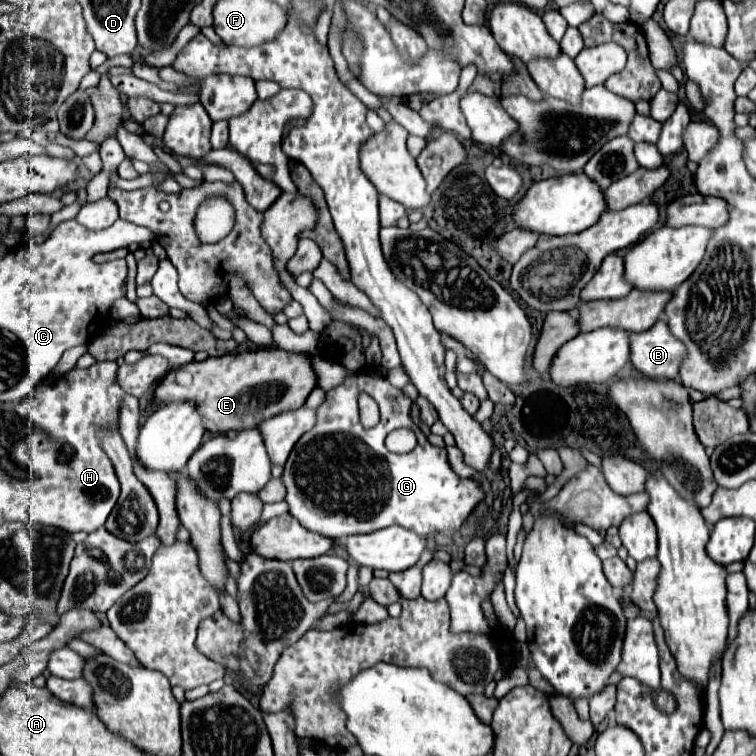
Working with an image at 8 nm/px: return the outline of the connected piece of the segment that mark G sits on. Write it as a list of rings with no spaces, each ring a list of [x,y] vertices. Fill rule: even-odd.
[[[361,369],[349,371],[341,385],[325,393],[325,401],[317,407],[315,427],[299,439],[287,459],[283,483],[287,487],[285,501],[289,503],[289,513],[305,529],[327,535],[329,539],[343,539],[357,533],[373,533],[391,525],[399,525],[421,537],[429,537],[435,531],[447,533],[459,529],[485,497],[481,483],[477,479],[461,479],[459,475],[455,475],[449,465],[447,451],[427,441],[423,431],[411,421],[409,411],[411,399],[401,389],[393,387],[385,377],[371,375]],[[361,393],[371,395],[381,409],[381,421],[371,429],[365,429],[359,421],[357,399]],[[399,427],[407,427],[417,435],[417,447],[403,455],[391,453],[385,447],[385,437]]]

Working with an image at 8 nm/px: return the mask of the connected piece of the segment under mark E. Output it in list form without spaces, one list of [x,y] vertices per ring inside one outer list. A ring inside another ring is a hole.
[[[275,347],[209,357],[201,363],[193,361],[179,369],[171,369],[155,387],[153,399],[157,405],[193,401],[199,407],[205,431],[227,433],[255,429],[273,415],[299,409],[315,385],[317,377],[311,369],[309,357]]]

